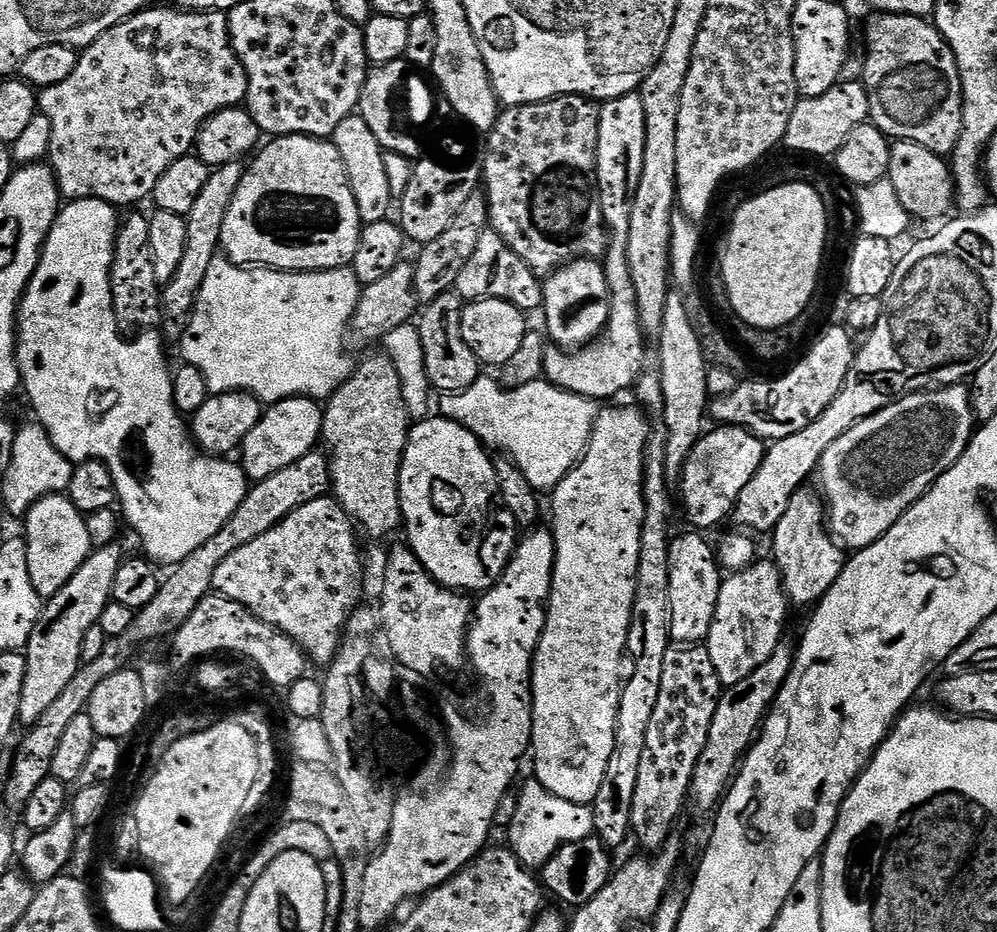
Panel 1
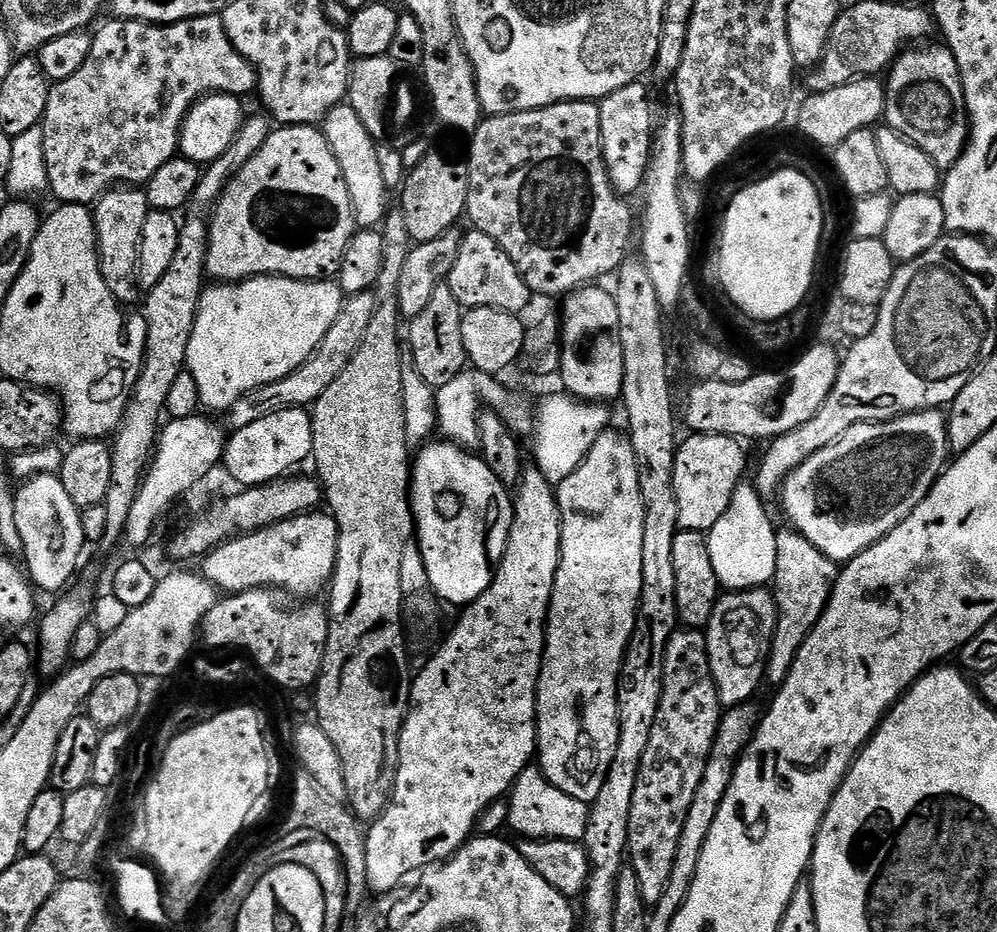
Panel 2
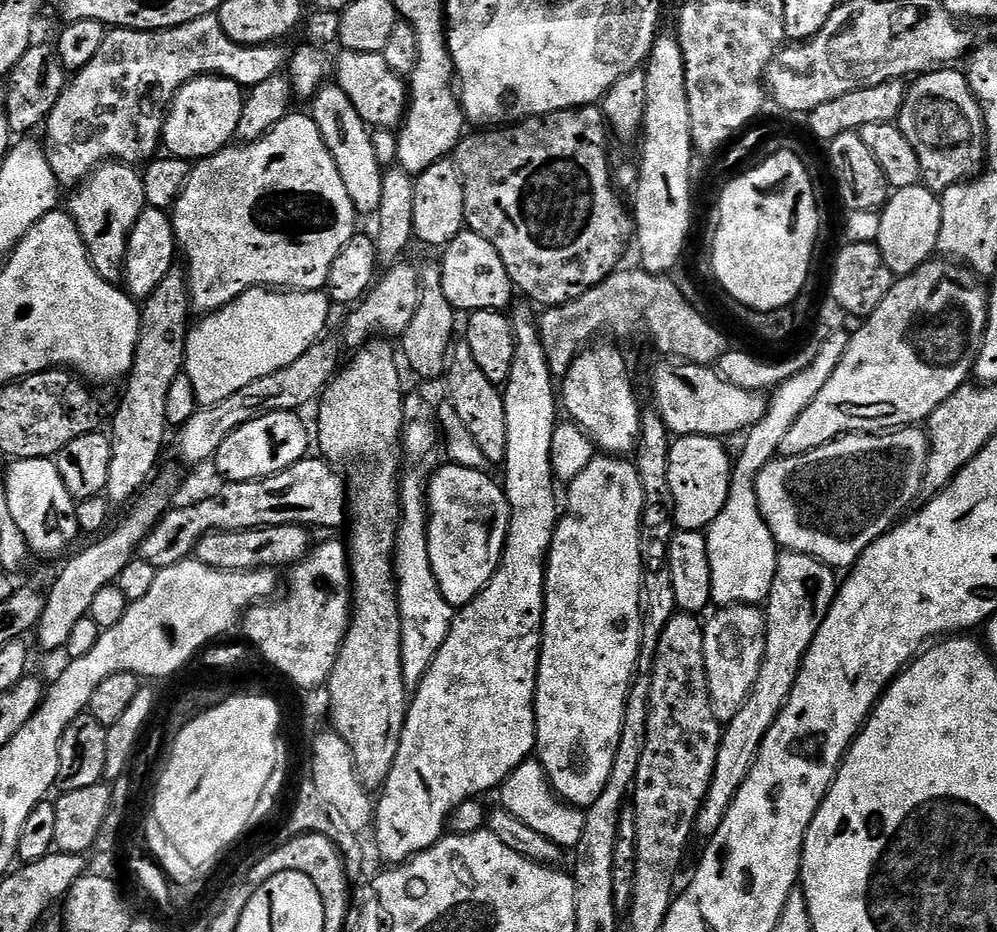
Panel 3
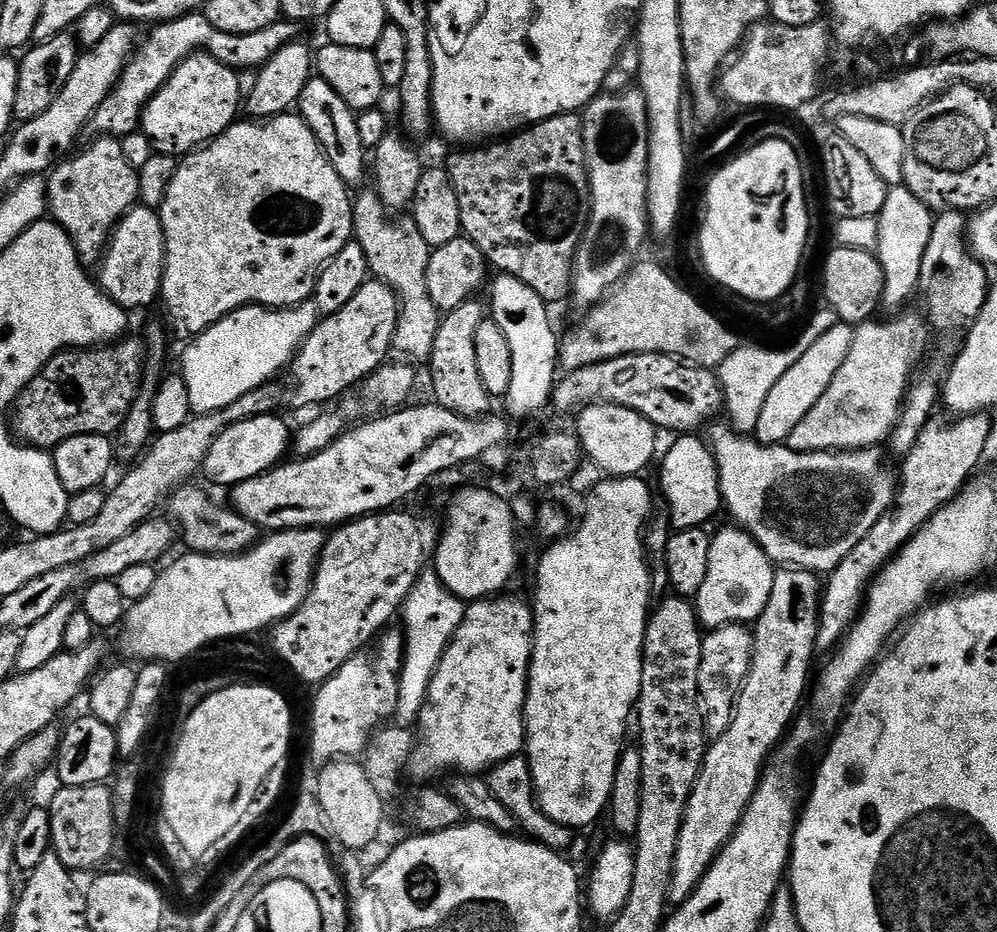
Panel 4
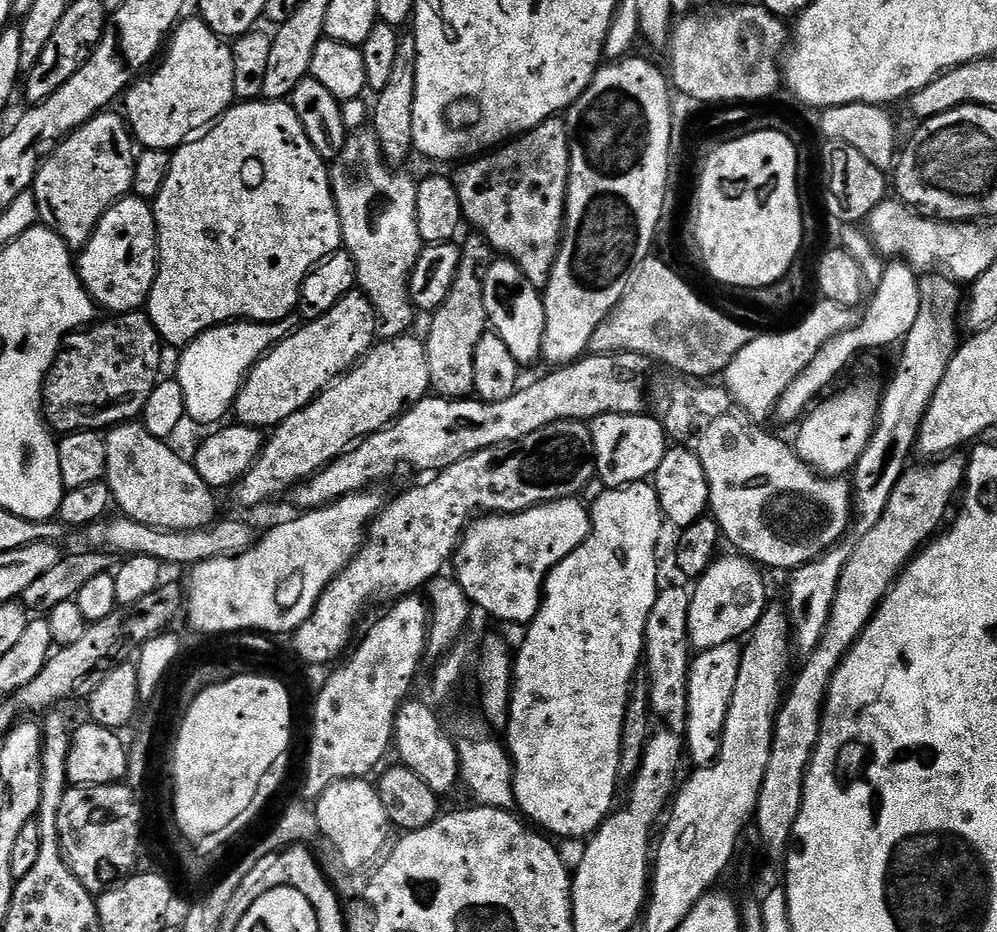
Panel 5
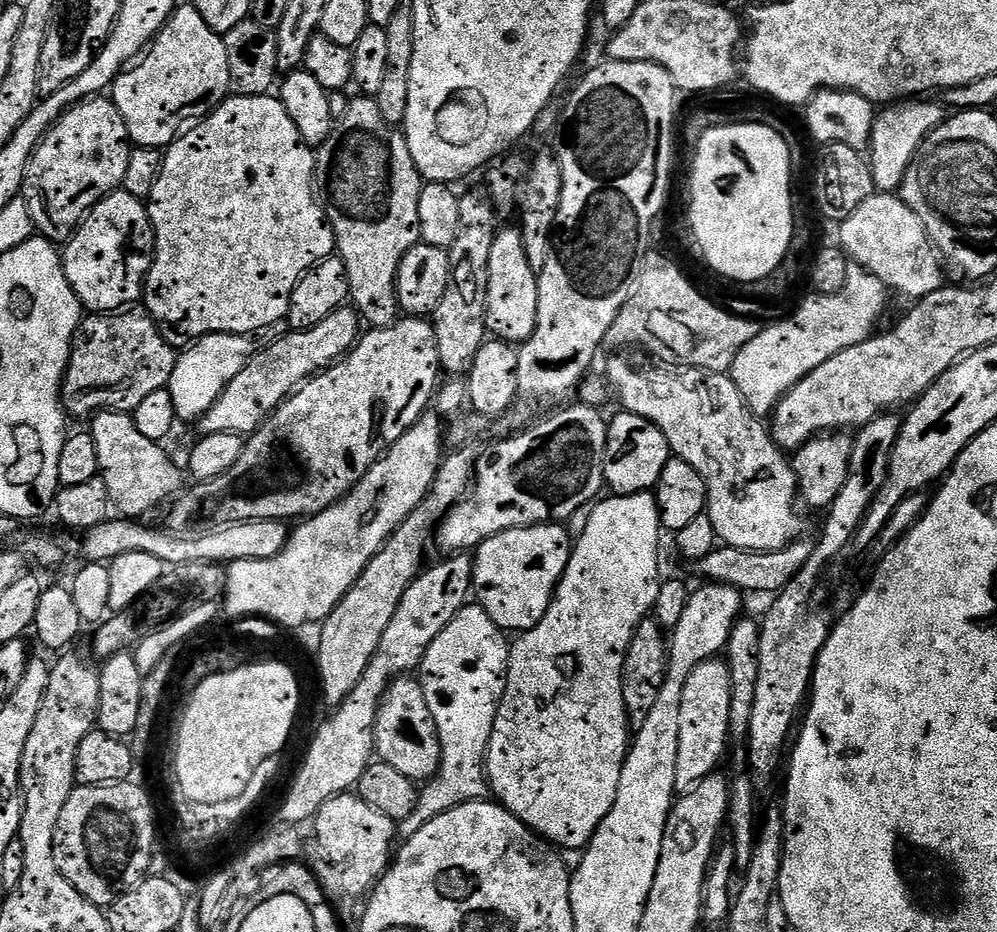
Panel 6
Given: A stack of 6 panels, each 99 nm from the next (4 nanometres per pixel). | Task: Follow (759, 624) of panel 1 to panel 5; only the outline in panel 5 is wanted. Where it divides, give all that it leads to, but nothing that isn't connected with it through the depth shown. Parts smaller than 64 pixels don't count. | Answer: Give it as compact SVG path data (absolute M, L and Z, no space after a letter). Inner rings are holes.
M734 640L693 655L688 679L688 721L682 733L687 759L689 756L693 765L712 764L722 746L726 714L730 710L730 698L734 698L734 686L738 686L738 666L741 662L742 648Z

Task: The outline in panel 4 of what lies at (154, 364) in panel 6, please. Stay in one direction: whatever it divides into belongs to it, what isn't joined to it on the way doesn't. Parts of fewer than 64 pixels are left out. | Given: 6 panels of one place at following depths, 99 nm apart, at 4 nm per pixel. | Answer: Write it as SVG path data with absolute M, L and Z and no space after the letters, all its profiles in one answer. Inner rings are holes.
M128 336L113 348L108 347L69 348L57 352L22 389L14 405L14 432L23 443L30 448L55 450L66 438L82 434L111 437L119 433L126 414L130 414L140 396L148 349L145 341L136 336Z

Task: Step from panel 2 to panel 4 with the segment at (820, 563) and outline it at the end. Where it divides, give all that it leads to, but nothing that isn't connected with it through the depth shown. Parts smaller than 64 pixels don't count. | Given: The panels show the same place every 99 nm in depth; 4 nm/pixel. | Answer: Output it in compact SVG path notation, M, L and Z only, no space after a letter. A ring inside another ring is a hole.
M791 566L781 567L777 571L774 578L774 590L770 590L770 602L766 602L766 610L762 610L762 614L754 622L752 661L748 677L744 679L744 687L741 688L736 699L736 709L732 715L732 721L726 734L715 737L707 745L704 765L700 768L692 793L686 802L682 828L678 834L678 844L674 854L672 881L668 891L669 901L673 905L683 904L692 895L696 885L707 874L708 867L716 861L717 854L724 849L724 845L735 834L745 810L748 809L754 798L756 788L760 784L760 777L764 775L765 767L769 763L774 749L785 739L790 725L797 719L798 711L796 712L796 710L803 694L805 697L810 682L808 674L812 670L812 654L816 652L821 599L822 580L817 573Z

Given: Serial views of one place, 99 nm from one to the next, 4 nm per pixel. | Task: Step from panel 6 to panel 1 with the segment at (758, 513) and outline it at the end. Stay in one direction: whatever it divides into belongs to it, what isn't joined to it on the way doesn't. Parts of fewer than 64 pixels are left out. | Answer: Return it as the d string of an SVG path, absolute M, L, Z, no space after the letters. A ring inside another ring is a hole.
M964 384L929 388L926 392L899 397L873 416L857 420L855 426L846 430L820 459L819 491L826 505L826 523L832 535L848 550L865 548L882 538L902 514L909 512L927 494L938 477L958 462L977 427L978 421L972 412L972 393Z

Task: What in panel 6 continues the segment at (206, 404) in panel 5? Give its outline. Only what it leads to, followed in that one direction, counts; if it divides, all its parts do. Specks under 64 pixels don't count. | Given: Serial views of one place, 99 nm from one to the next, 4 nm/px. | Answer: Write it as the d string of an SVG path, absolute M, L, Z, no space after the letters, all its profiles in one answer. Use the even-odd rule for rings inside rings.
M223 332L204 336L177 355L168 393L174 398L177 417L181 421L199 421L214 406L214 402L226 390L226 386L247 366L254 355L248 336L231 336Z

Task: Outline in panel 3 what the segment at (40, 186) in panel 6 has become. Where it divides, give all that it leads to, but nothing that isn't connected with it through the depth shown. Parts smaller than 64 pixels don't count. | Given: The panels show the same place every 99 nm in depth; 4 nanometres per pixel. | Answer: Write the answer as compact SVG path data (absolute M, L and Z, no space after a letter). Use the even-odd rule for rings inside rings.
M123 162L101 163L73 191L77 192L66 200L66 211L78 226L78 234L86 246L98 278L114 285L119 285L124 279L126 250L134 222L138 222L138 218L148 207L144 177L136 171L133 165Z

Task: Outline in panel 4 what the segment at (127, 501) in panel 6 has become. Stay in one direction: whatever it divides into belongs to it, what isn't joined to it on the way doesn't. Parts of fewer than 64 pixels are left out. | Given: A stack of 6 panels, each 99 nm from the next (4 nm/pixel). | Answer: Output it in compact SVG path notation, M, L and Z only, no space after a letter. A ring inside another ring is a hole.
M189 482L177 487L166 504L171 519L182 533L182 540L188 543L189 553L201 556L239 556L260 543L262 529L258 525L242 518L231 506L223 508L218 501L211 500L202 489L194 485Z

